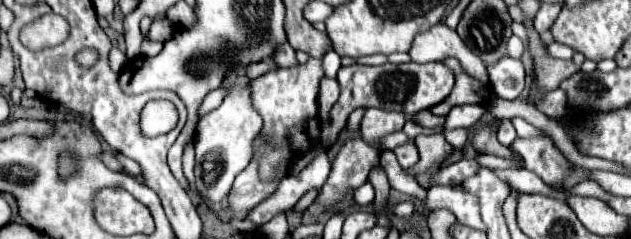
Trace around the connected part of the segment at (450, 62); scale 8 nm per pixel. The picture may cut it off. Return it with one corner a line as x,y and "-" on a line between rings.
454,58
444,60
446,66
450,66
450,70
454,70
454,90
450,92
450,98
446,98
446,102
440,102
438,106
432,106
430,112
436,116
446,116
454,106
458,104
482,104
490,100
490,88
484,86
482,82
474,80
472,76
468,76
462,68
460,62

